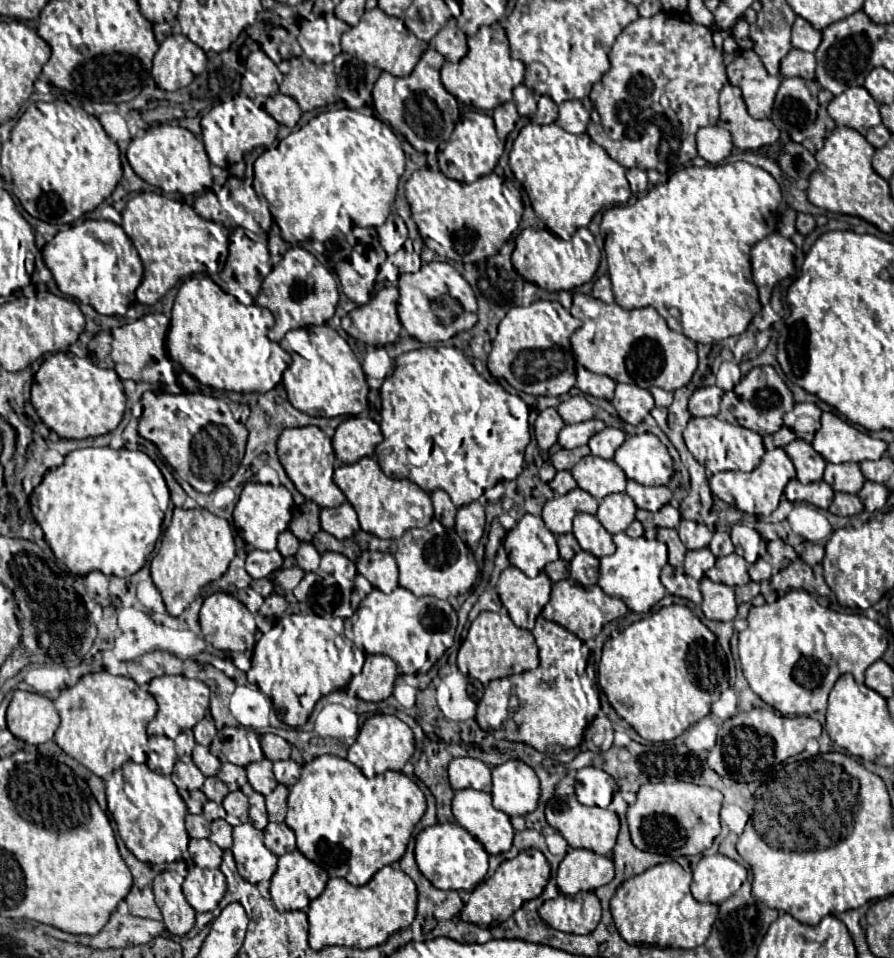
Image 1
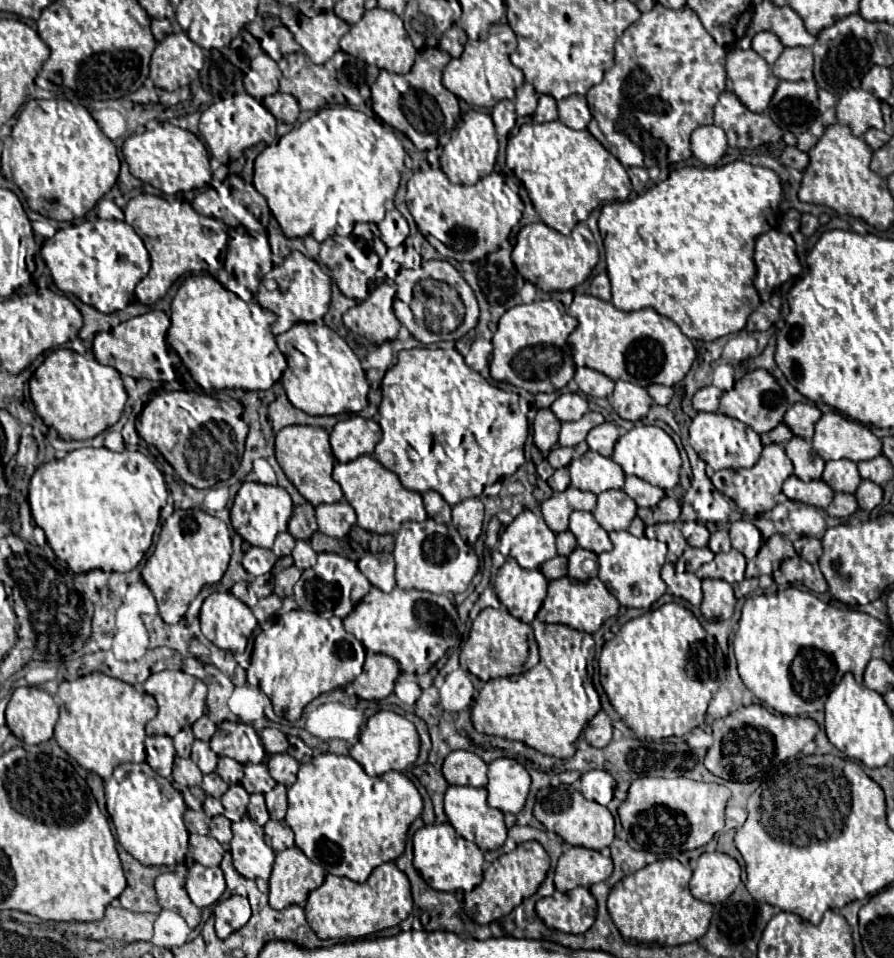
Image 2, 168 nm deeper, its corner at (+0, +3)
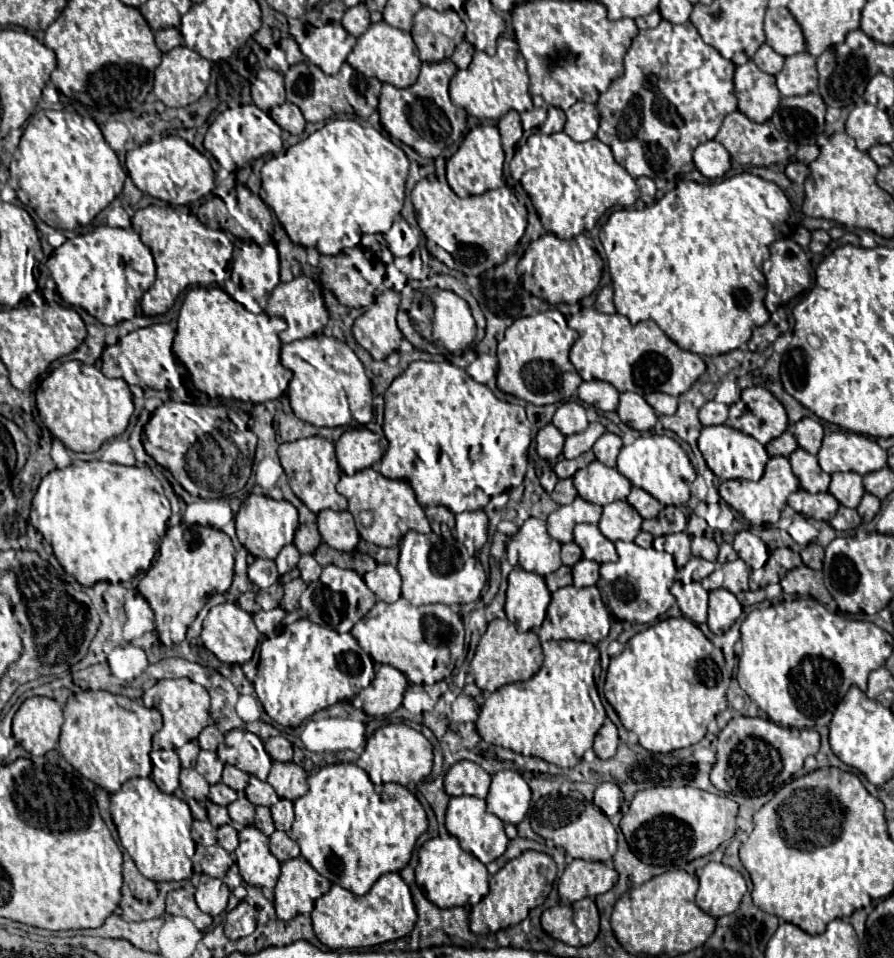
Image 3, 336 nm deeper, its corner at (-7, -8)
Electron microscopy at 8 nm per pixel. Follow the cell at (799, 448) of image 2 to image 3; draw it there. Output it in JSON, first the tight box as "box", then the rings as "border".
{"box":[790,448,830,492],"border":[[[798,448],[790,454],[790,464],[792,464],[792,472],[798,476],[800,486],[806,492],[826,492],[828,484],[830,484],[830,474],[826,474],[820,466],[816,456],[808,454],[806,450]]]}

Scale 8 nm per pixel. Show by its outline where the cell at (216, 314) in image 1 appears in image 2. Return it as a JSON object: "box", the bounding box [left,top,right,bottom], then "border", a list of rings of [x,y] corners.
{"box":[167,275,287,391],"border":[[[189,275],[171,303],[171,327],[167,331],[167,343],[177,351],[193,379],[204,391],[261,391],[279,381],[287,367],[287,359],[279,351],[275,335],[271,333],[271,323],[275,319],[277,317],[259,307],[257,301],[241,301],[211,275]]]}

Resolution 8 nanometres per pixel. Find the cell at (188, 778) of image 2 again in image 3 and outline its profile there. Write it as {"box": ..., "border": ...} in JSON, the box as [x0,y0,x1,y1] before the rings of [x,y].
{"box":[180,768,210,800],"border":[[[182,768],[180,772],[180,788],[186,796],[194,800],[206,800],[210,784],[192,768]]]}

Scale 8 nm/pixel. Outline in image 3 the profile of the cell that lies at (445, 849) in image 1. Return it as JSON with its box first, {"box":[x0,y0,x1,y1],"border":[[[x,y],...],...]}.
{"box":[415,836,488,908],"border":[[[454,836],[448,838],[430,838],[418,850],[420,862],[415,871],[418,886],[426,892],[426,898],[438,908],[454,908],[454,906],[474,906],[488,892],[488,870],[486,866],[474,858],[470,852],[464,852]]]}

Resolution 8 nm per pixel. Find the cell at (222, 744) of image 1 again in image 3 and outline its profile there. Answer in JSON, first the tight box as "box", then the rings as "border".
{"box":[218,730,272,780],"border":[[[230,730],[218,746],[218,758],[262,780],[266,780],[272,766],[272,758],[264,750],[262,740],[248,730]]]}

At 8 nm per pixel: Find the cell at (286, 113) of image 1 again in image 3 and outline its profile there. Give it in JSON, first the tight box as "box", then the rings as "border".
{"box":[270,102,306,134],"border":[[[292,102],[274,106],[270,110],[270,118],[274,118],[274,122],[278,122],[278,126],[282,126],[282,130],[286,130],[290,134],[302,134],[304,126],[306,126],[306,120],[304,120],[300,108],[294,106]]]}

